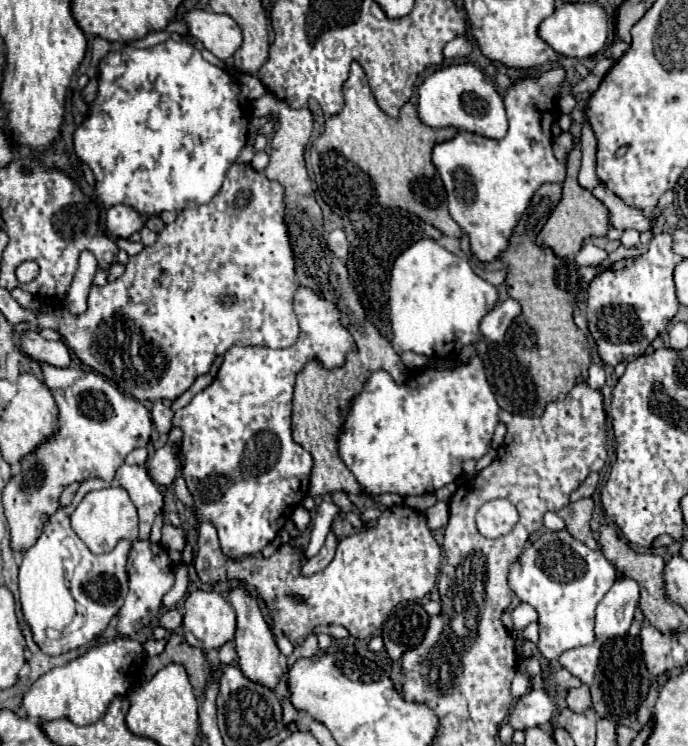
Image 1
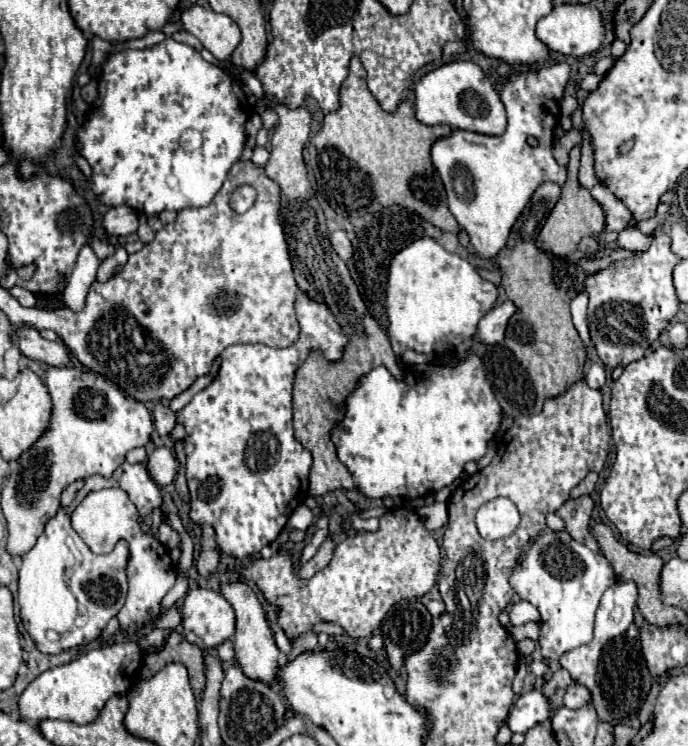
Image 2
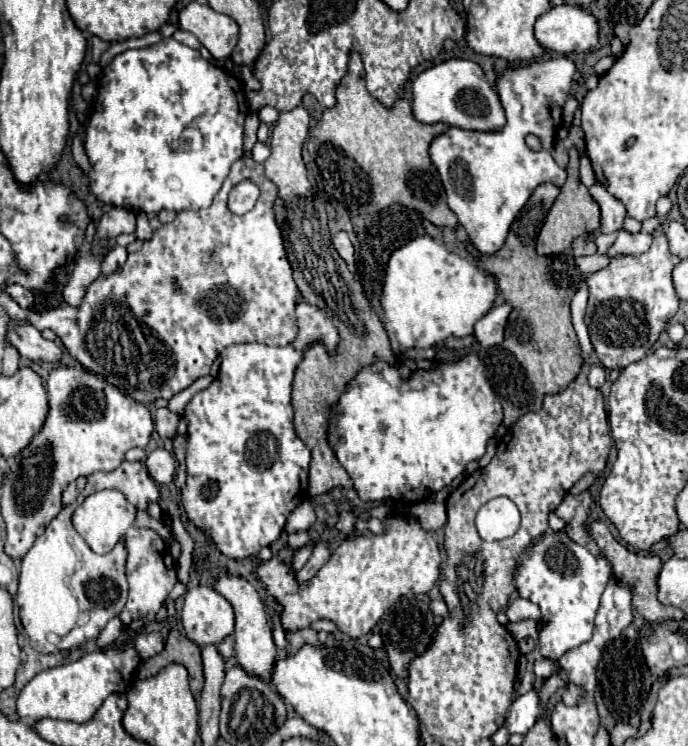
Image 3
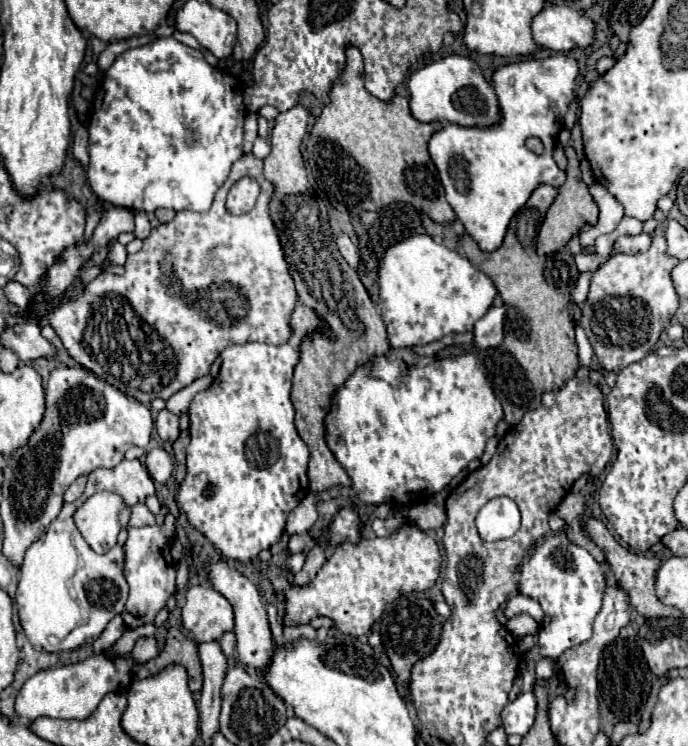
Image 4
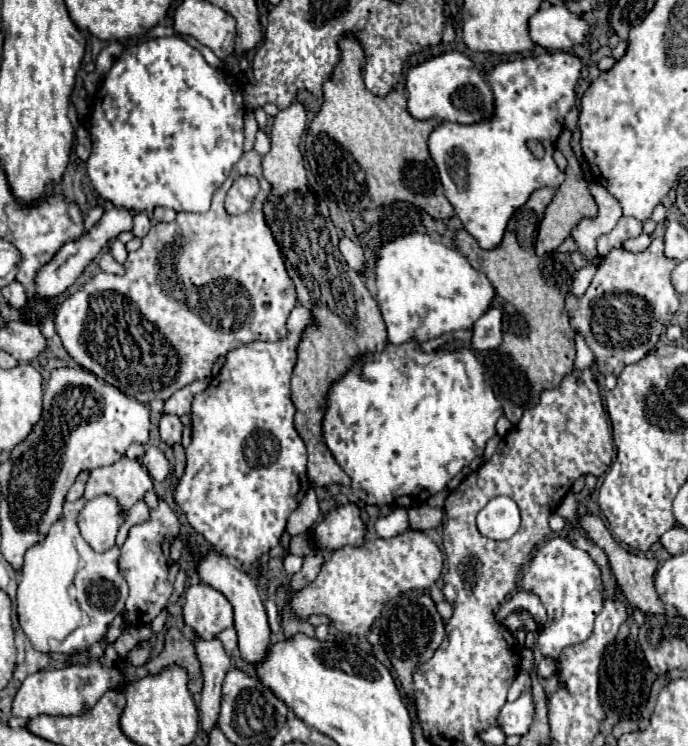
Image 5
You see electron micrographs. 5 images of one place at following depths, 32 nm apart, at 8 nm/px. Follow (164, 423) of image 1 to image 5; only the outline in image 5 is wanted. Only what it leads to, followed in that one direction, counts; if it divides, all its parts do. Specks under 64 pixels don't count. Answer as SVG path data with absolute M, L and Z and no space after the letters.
M162 414L160 418L160 436L168 446L174 446L182 440L182 422L178 416L172 414Z

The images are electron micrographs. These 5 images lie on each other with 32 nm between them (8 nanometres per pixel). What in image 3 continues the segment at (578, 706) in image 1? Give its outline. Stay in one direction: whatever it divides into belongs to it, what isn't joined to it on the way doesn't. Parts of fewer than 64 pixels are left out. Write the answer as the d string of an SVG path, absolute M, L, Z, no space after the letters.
M568 684L568 688L566 688L562 700L564 700L564 704L574 706L574 704L578 704L578 700L582 698L582 694L584 694L582 688L578 688L578 686L574 686L574 684Z

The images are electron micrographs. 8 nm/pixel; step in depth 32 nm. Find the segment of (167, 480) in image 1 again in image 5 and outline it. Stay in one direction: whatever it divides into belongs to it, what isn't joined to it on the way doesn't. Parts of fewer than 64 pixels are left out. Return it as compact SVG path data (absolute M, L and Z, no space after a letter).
M156 446L146 448L146 454L142 456L142 464L148 468L154 480L164 480L170 474L170 462L166 460L164 452Z

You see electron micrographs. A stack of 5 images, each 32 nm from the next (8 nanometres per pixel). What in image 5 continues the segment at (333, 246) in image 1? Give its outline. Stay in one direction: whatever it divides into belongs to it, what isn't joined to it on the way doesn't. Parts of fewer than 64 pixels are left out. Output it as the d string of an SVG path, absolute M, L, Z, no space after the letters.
M342 238L342 240L340 240L340 252L342 252L342 256L346 258L348 266L354 268L356 272L362 272L362 270L368 266L366 256L364 256L364 250L362 250L360 244L354 244L352 240Z

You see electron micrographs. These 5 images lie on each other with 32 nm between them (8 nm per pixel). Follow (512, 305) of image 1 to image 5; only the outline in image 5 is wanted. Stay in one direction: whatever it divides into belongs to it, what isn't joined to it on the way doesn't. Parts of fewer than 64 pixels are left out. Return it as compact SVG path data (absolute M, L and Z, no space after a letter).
M490 308L484 316L480 316L474 324L474 336L472 336L472 348L474 350L494 350L502 342L502 310Z

